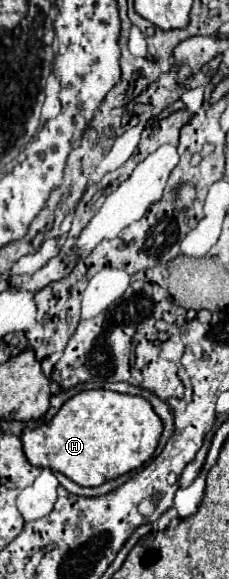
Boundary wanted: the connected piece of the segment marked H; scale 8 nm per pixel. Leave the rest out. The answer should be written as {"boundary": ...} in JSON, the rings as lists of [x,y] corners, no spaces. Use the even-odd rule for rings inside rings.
{"boundary":[[[84,390],[66,400],[50,422],[26,428],[22,446],[32,466],[62,472],[80,486],[100,486],[146,464],[154,456],[160,434],[162,422],[148,400],[110,390]]]}

